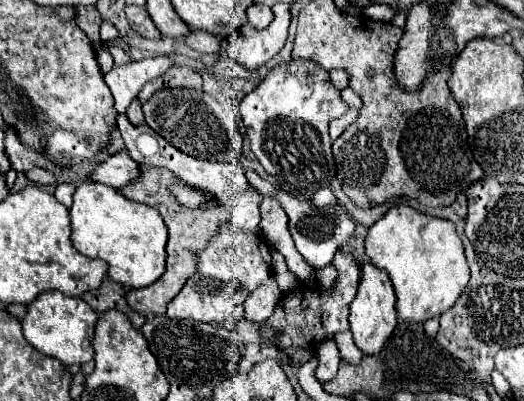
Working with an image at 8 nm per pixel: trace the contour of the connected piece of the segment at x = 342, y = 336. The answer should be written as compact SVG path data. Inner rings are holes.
M343 331L343 333L335 333L335 341L337 341L337 347L339 347L339 353L341 353L341 359L347 359L349 363L359 363L363 353L359 351L359 347L355 345L353 341L353 335L351 331Z

